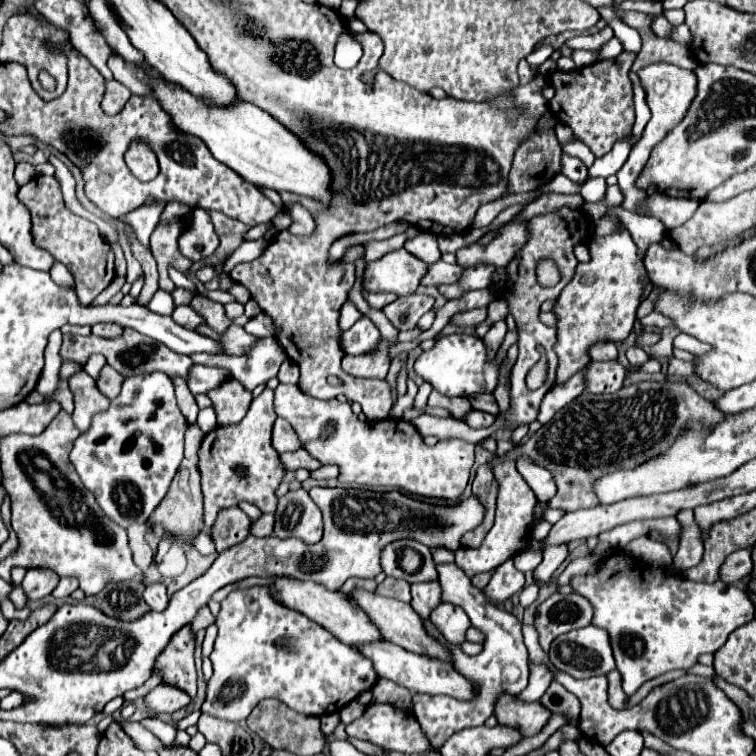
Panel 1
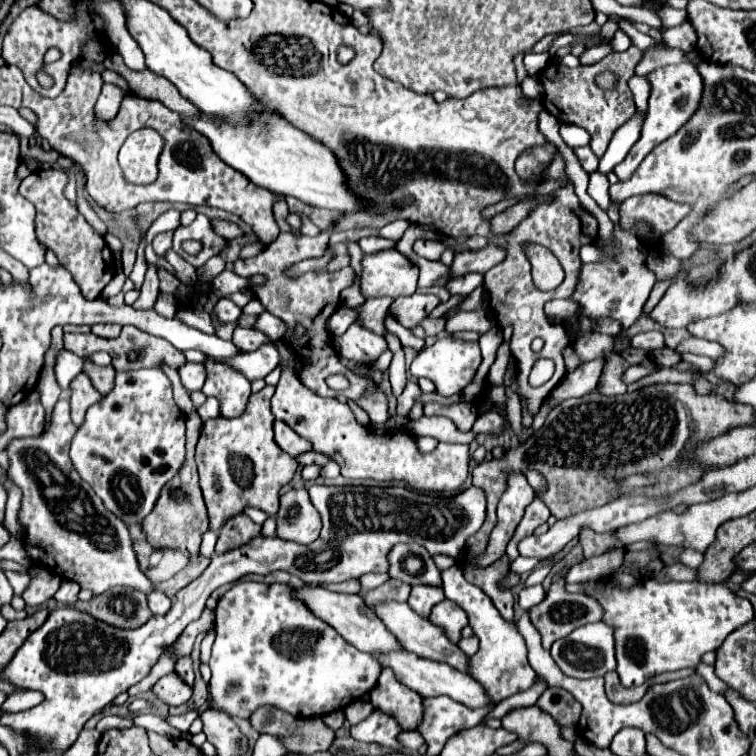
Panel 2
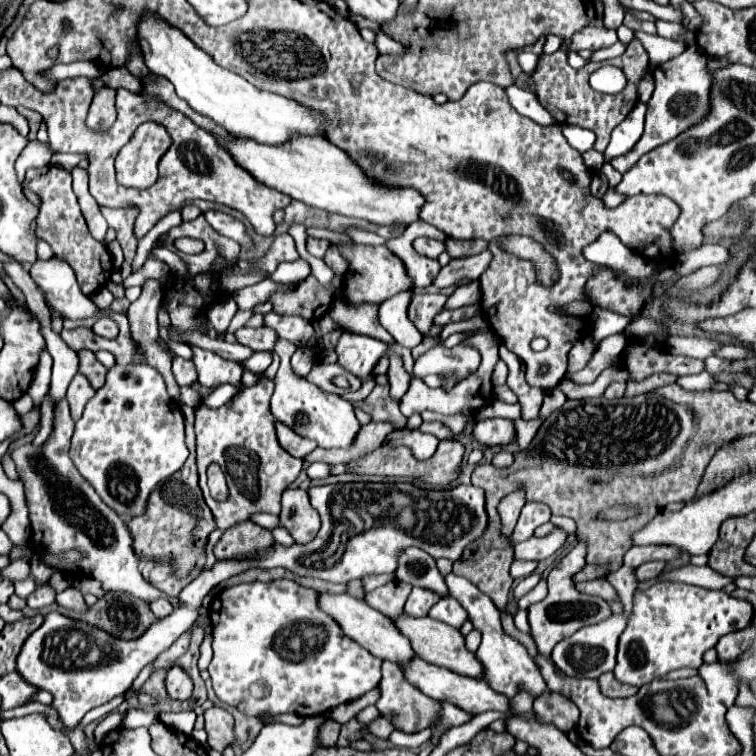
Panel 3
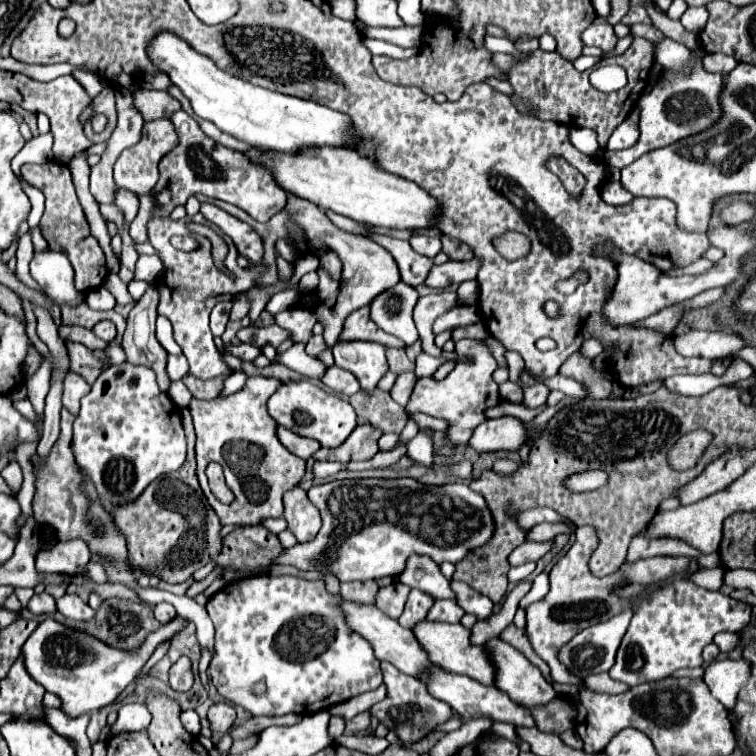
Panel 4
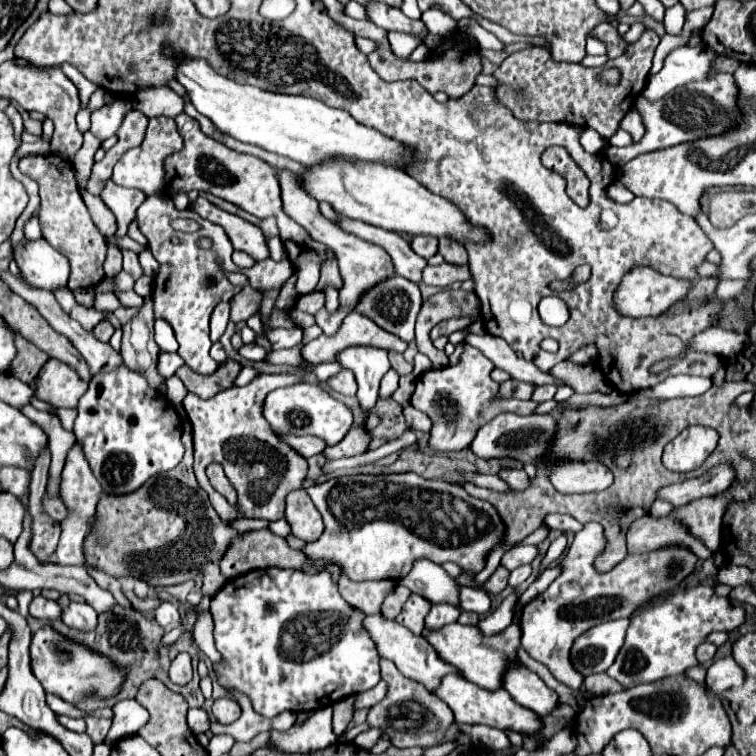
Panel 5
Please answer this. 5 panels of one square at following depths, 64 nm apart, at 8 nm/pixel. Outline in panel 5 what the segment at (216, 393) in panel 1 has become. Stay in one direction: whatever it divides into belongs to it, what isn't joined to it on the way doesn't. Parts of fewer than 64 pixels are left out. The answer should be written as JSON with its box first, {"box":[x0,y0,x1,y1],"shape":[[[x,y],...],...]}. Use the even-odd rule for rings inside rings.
{"box":[138,196,292,374],"shape":[[[148,196],[148,200],[144,200],[144,204],[138,208],[138,218],[142,216],[144,222],[154,222],[154,256],[160,264],[160,270],[156,274],[156,286],[152,290],[152,300],[154,300],[154,316],[156,318],[162,318],[166,320],[174,334],[176,334],[176,340],[180,344],[178,348],[178,354],[184,358],[184,362],[194,370],[194,372],[200,372],[200,374],[212,374],[216,368],[218,368],[218,362],[210,358],[210,328],[208,328],[208,322],[210,322],[210,314],[212,310],[216,308],[218,302],[230,302],[242,288],[240,286],[234,286],[226,274],[228,272],[240,272],[240,268],[232,262],[232,244],[226,236],[226,232],[196,216],[194,212],[188,212],[188,210],[176,210],[176,206],[172,204],[170,198],[162,198],[162,196]],[[174,216],[188,216],[188,218],[194,218],[202,228],[194,234],[178,234],[176,230],[172,230],[170,226],[170,220]],[[200,236],[208,236],[214,240],[214,248],[210,250],[200,250],[196,246],[196,240]],[[172,238],[178,238],[180,242],[174,244]],[[266,258],[262,262],[256,262],[256,266],[242,270],[242,274],[248,276],[250,286],[258,292],[268,292],[268,290],[280,290],[286,280],[292,276],[292,266],[290,260],[274,262],[272,258]],[[206,280],[212,282],[212,286],[206,286]]]}

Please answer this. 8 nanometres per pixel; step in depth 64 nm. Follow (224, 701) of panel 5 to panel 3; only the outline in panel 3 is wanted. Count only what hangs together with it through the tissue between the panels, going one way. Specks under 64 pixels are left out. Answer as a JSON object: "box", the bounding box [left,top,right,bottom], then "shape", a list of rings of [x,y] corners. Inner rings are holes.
{"box":[204,706,234,752],"shape":[[[212,706],[204,712],[204,718],[206,718],[206,732],[208,732],[210,748],[222,752],[234,740],[234,734],[232,734],[234,718],[232,718],[232,714],[226,708]]]}

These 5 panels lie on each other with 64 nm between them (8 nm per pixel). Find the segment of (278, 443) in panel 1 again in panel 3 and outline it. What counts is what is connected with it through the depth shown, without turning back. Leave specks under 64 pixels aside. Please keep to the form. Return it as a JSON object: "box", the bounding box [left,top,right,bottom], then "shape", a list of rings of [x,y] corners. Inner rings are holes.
{"box":[276,422,318,458],"shape":[[[276,422],[276,434],[278,434],[280,446],[284,446],[286,452],[290,452],[290,454],[296,456],[296,458],[306,458],[306,456],[318,446],[316,442],[298,436],[296,432],[292,432],[290,428],[286,428],[286,426],[280,424],[280,422]]]}

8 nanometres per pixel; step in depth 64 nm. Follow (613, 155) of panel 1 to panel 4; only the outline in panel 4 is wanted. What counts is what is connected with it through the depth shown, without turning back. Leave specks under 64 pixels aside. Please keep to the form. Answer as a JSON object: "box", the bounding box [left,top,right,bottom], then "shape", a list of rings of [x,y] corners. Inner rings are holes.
{"box":[606,107,640,148],"shape":[[[636,107],[633,112],[614,130],[608,140],[606,148],[628,148],[637,142],[639,130],[640,108]]]}

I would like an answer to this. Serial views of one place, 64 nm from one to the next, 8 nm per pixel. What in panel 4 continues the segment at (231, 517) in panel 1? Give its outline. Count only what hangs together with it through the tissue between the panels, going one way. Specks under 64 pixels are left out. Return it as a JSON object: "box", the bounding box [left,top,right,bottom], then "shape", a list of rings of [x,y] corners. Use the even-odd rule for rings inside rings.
{"box":[216,524,284,572],"shape":[[[262,524],[246,526],[230,532],[224,538],[224,548],[216,556],[216,564],[232,572],[248,572],[268,568],[284,552],[280,540]]]}

